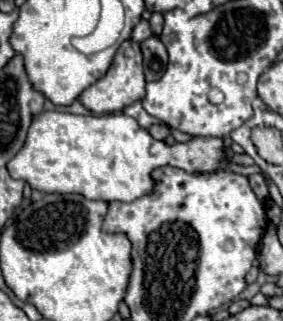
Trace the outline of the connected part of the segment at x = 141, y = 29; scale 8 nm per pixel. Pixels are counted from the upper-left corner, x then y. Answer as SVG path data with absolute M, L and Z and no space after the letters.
M140 20L138 24L136 24L136 28L132 30L132 40L134 42L144 42L146 38L150 38L152 36L152 30L150 30L150 24L146 22L146 20Z

